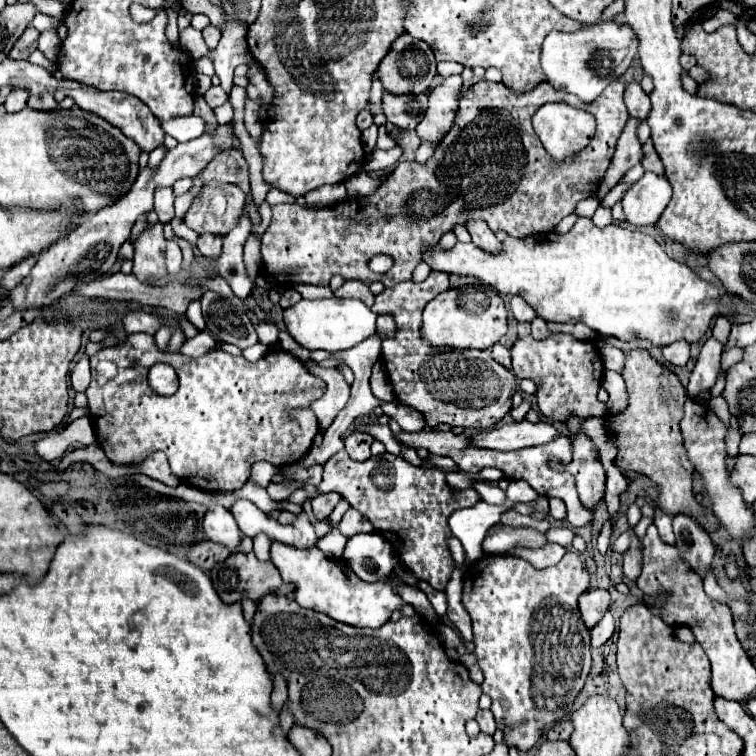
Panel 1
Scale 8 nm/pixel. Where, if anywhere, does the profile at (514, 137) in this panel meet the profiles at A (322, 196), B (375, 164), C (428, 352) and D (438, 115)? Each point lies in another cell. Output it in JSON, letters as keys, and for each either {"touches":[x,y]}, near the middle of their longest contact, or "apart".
{"A":{"touches":[338,202]},"B":{"touches":[392,167]},"C":{"touches":[398,283]},"D":{"touches":[454,117]}}

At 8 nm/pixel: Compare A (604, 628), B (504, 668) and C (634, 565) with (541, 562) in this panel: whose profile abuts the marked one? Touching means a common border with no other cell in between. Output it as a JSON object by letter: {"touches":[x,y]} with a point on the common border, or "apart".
{"A":"apart","B":{"touches":[534,566]},"C":"apart"}

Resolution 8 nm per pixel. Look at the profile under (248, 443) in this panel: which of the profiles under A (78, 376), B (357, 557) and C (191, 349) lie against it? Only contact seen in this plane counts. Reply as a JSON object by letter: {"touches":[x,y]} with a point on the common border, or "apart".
{"A":{"touches":[90,375]},"B":"apart","C":{"touches":[197,356]}}

